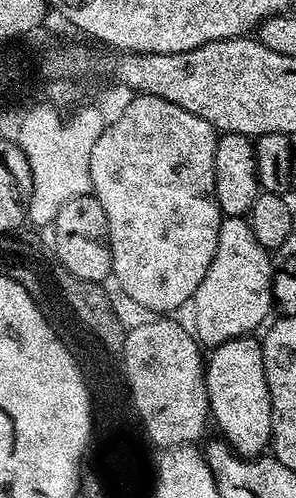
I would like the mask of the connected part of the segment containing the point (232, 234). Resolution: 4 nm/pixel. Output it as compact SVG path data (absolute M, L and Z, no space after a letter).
M243 217L224 218L219 225L213 265L209 265L205 281L197 285L193 300L193 331L200 344L207 346L208 343L208 348L214 349L230 339L251 335L259 326L262 328L268 322L267 314L273 311L272 270L272 256L263 248L261 241L257 241L250 222Z

